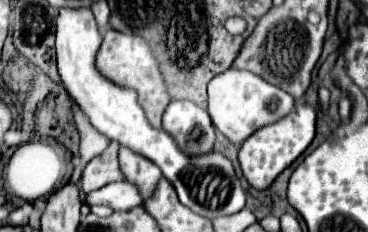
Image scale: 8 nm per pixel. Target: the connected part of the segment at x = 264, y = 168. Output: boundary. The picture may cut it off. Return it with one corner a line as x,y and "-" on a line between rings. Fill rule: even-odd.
297,103
295,111
289,113
289,117
283,117
273,125
261,127
241,145
239,165
247,183
253,189
265,191
275,181
275,177
283,169
287,169
309,147
309,143
315,137
315,117
317,117
317,111
313,107
309,107
307,103

